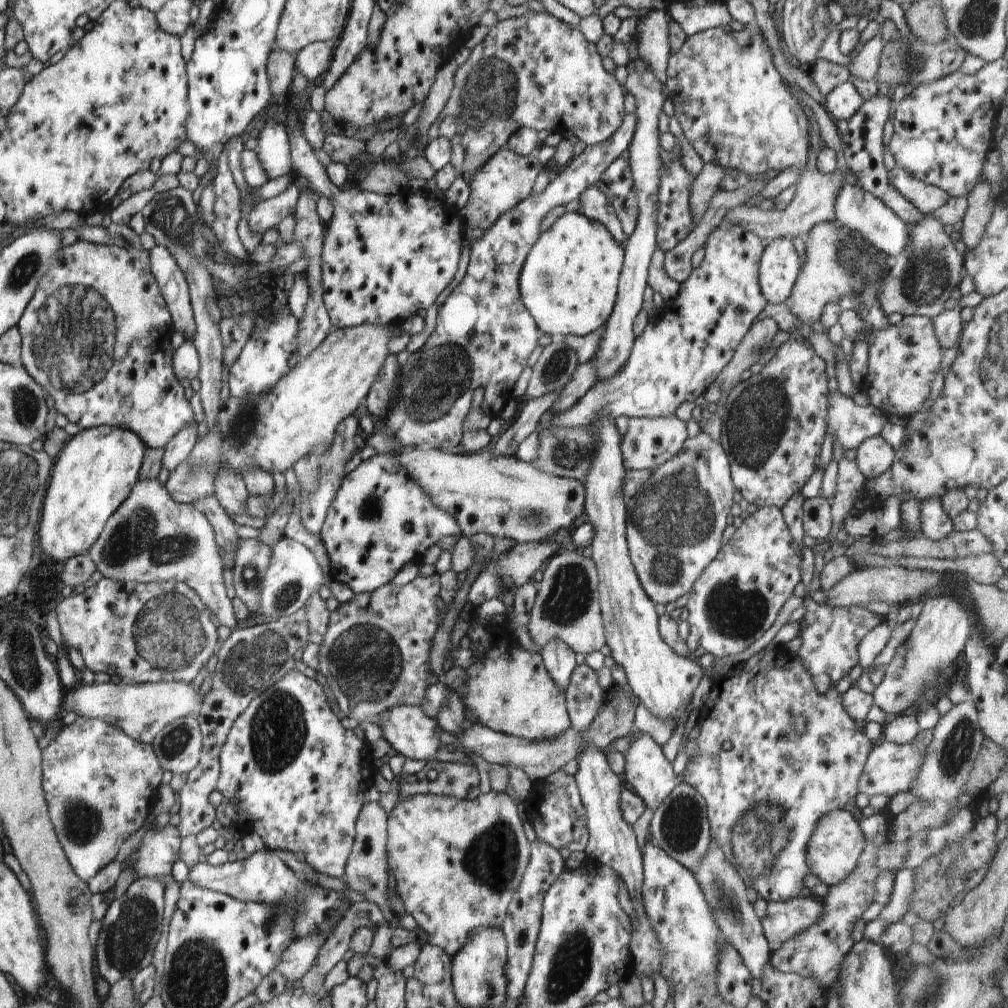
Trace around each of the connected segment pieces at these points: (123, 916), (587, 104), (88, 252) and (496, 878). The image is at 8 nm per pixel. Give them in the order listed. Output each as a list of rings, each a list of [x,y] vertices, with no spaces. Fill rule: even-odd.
[[[150,876],[138,877],[130,884],[125,894],[116,897],[112,902],[111,909],[108,910],[104,919],[101,920],[102,928],[96,946],[99,970],[101,978],[108,981],[110,985],[116,984],[125,977],[131,977],[143,967],[148,967],[153,958],[153,946],[155,946],[162,932],[162,922],[165,906],[165,889],[156,878]]]
[[[528,12],[524,16],[499,21],[486,38],[472,48],[468,60],[456,70],[455,86],[446,108],[438,116],[456,120],[458,135],[464,146],[461,178],[470,182],[476,172],[500,150],[507,146],[512,134],[520,128],[551,130],[552,133],[572,130],[573,136],[593,146],[606,142],[624,120],[625,88],[614,74],[606,72],[596,46],[590,44],[578,28],[571,28],[546,12]]]
[[[78,240],[64,250],[60,249],[56,254],[54,266],[44,275],[26,309],[20,318],[17,327],[22,335],[22,363],[31,378],[39,383],[54,398],[55,408],[59,414],[63,414],[80,428],[80,431],[92,429],[96,426],[111,425],[123,427],[124,429],[138,434],[149,448],[165,448],[168,442],[180,434],[182,428],[197,424],[194,412],[189,400],[185,398],[185,389],[182,388],[179,378],[174,374],[172,368],[172,356],[175,350],[171,346],[171,337],[175,332],[168,306],[159,290],[158,280],[150,272],[151,260],[148,260],[148,252],[144,248],[120,248],[110,244],[92,244],[86,240]]]
[[[508,793],[480,794],[474,800],[414,794],[396,802],[388,815],[388,866],[396,879],[396,896],[405,904],[405,914],[416,920],[418,932],[426,934],[427,943],[438,946],[451,959],[482,928],[502,928],[512,896],[520,888],[531,854],[523,820],[516,802]]]

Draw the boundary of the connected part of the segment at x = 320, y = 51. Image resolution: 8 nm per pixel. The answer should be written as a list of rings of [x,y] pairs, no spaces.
[[[315,41],[308,44],[295,56],[297,73],[306,76],[310,82],[318,77],[323,78],[330,68],[333,49],[326,42]]]

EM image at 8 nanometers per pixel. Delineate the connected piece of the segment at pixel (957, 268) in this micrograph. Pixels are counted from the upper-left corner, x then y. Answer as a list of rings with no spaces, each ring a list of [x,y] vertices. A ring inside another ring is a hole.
[[[932,214],[924,216],[920,222],[914,222],[910,228],[910,246],[904,254],[894,258],[894,264],[886,272],[880,286],[878,299],[886,315],[921,315],[933,320],[945,310],[945,302],[954,287],[960,286],[964,258],[945,234],[943,225]]]

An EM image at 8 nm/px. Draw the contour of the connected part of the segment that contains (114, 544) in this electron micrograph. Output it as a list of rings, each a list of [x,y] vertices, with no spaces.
[[[152,479],[139,480],[131,496],[107,522],[106,529],[103,534],[100,534],[99,541],[91,547],[88,556],[103,577],[114,579],[116,582],[133,581],[148,584],[178,580],[178,582],[188,584],[200,596],[200,600],[209,613],[215,614],[220,624],[232,631],[238,627],[238,621],[235,618],[231,600],[227,596],[221,554],[215,542],[214,530],[204,514],[191,504],[173,502],[159,480]]]

